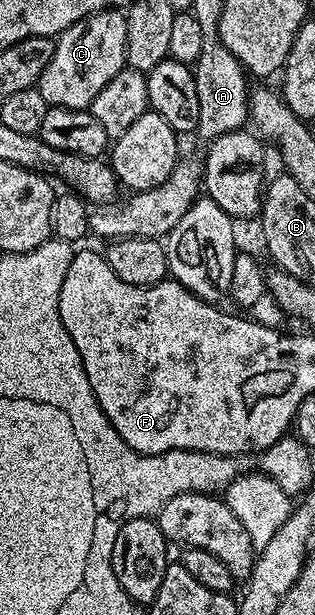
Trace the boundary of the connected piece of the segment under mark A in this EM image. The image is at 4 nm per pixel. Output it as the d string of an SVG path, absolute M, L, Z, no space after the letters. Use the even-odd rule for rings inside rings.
M216 28L205 29L199 59L193 62L191 68L195 79L195 91L199 94L199 123L195 130L196 136L201 136L202 142L208 143L219 135L227 135L242 128L249 121L250 78L239 59L235 59L235 55L231 55L231 51L223 47L223 43L217 37Z

